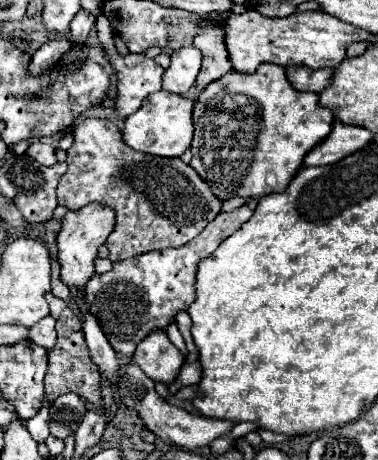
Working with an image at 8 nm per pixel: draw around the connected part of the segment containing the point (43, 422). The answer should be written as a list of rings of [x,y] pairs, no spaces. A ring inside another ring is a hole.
[[[44,400],[44,406],[40,408],[40,412],[34,418],[26,420],[28,432],[32,434],[32,438],[36,442],[44,442],[50,434],[50,408],[52,408],[52,404],[48,400]]]

